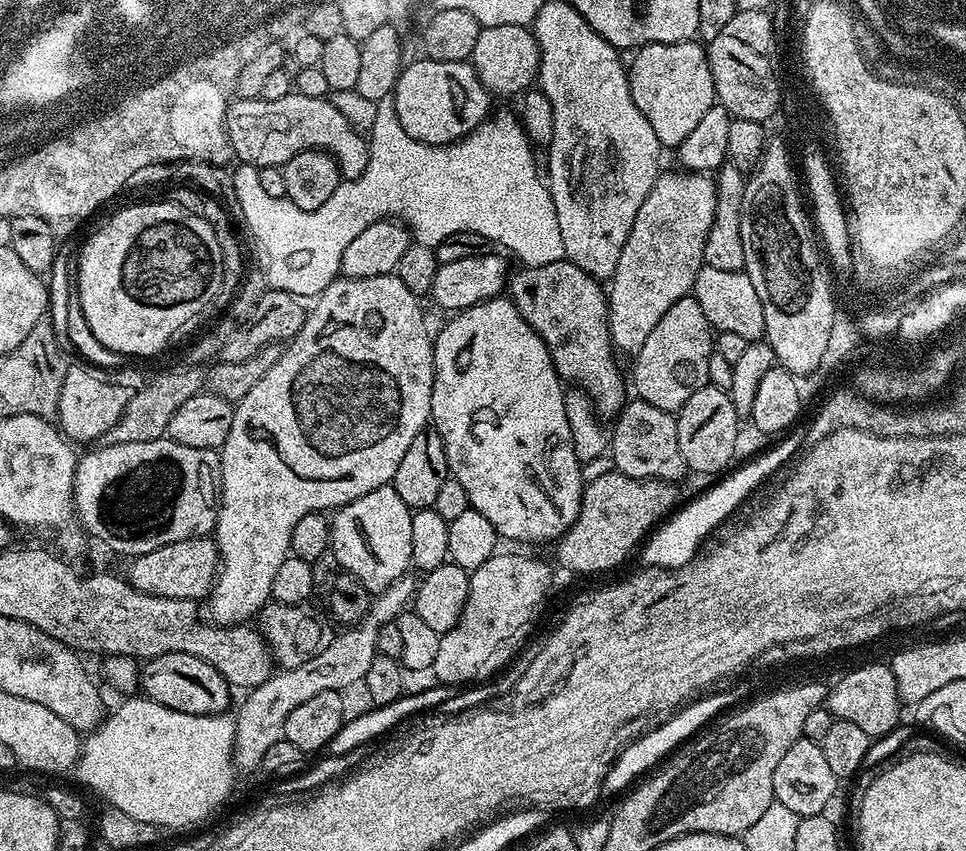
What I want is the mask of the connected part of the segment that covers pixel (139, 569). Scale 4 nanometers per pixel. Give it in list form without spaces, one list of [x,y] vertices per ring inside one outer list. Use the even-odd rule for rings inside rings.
[[[211,535],[186,538],[182,542],[170,542],[166,546],[158,546],[158,550],[150,550],[150,554],[142,554],[131,561],[126,571],[128,583],[133,584],[142,594],[154,594],[158,598],[178,598],[179,600],[203,601],[211,593],[216,583],[216,573],[220,566],[220,552],[216,549],[216,541]]]

